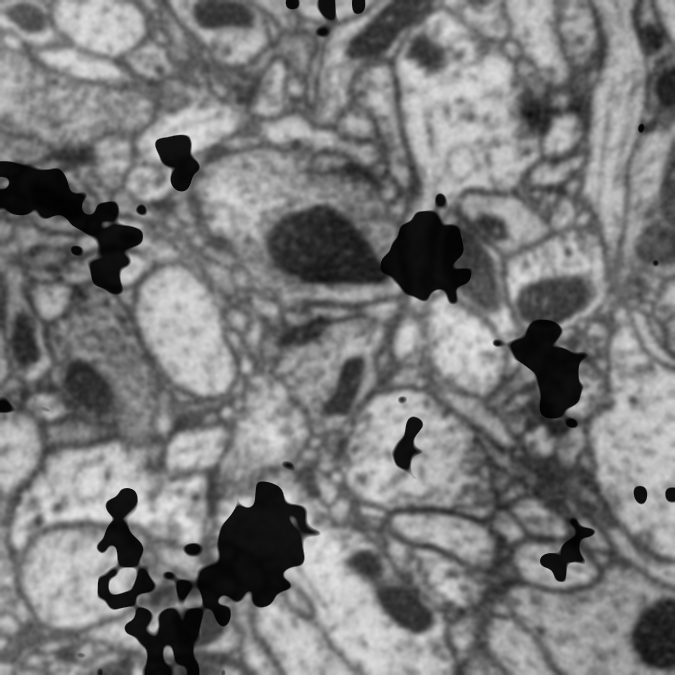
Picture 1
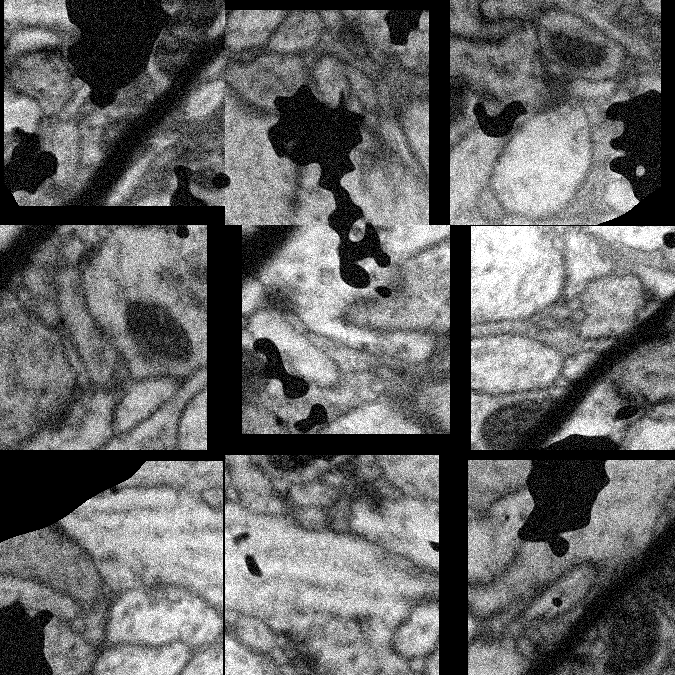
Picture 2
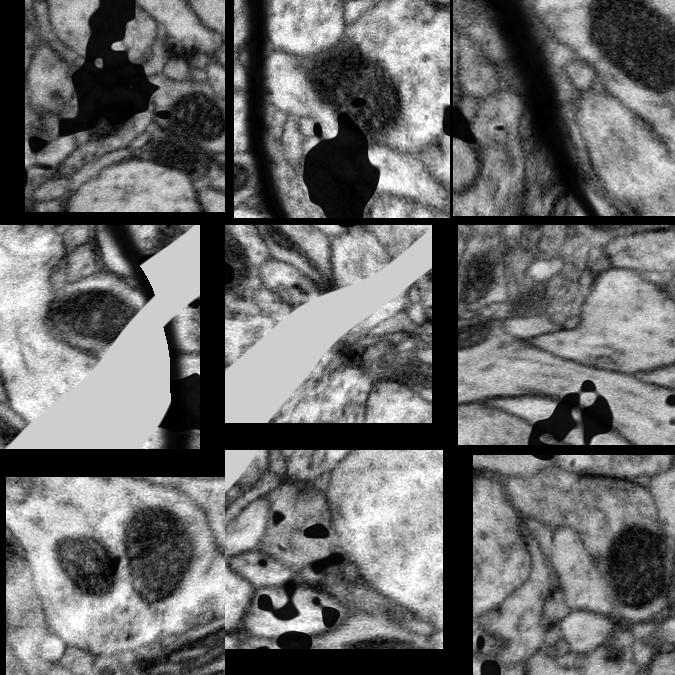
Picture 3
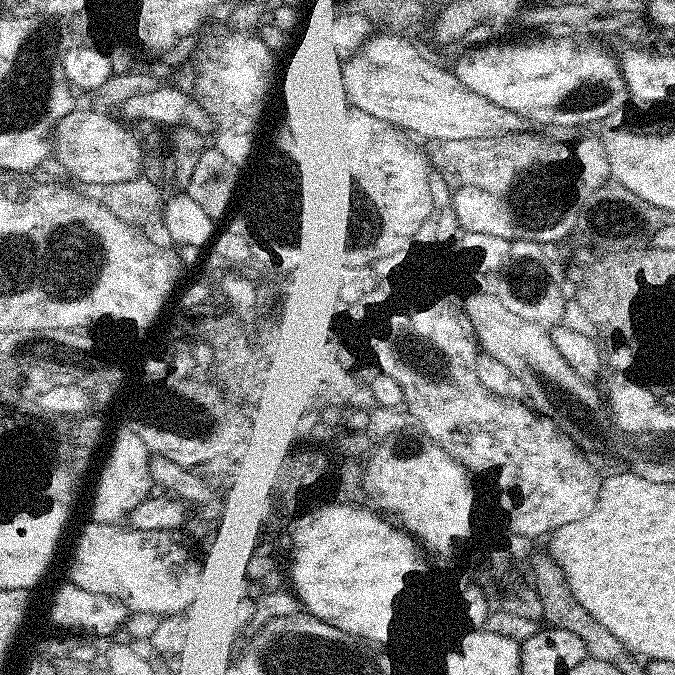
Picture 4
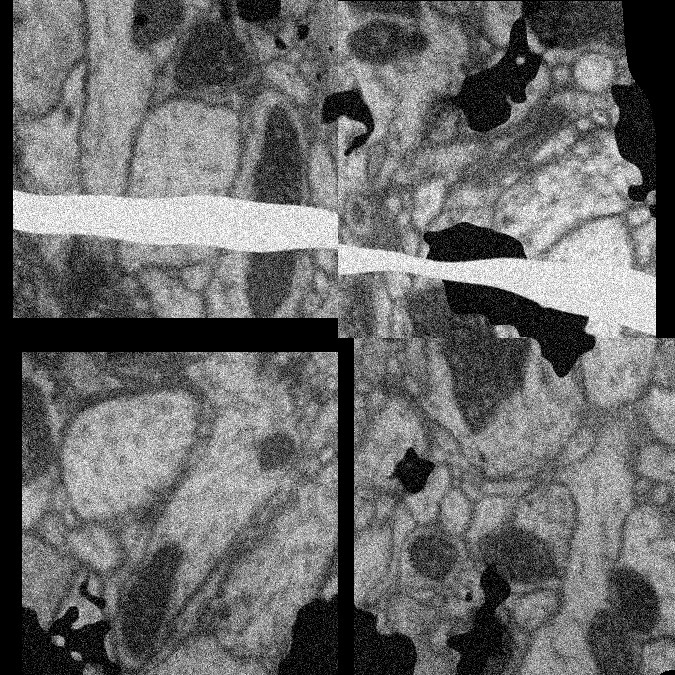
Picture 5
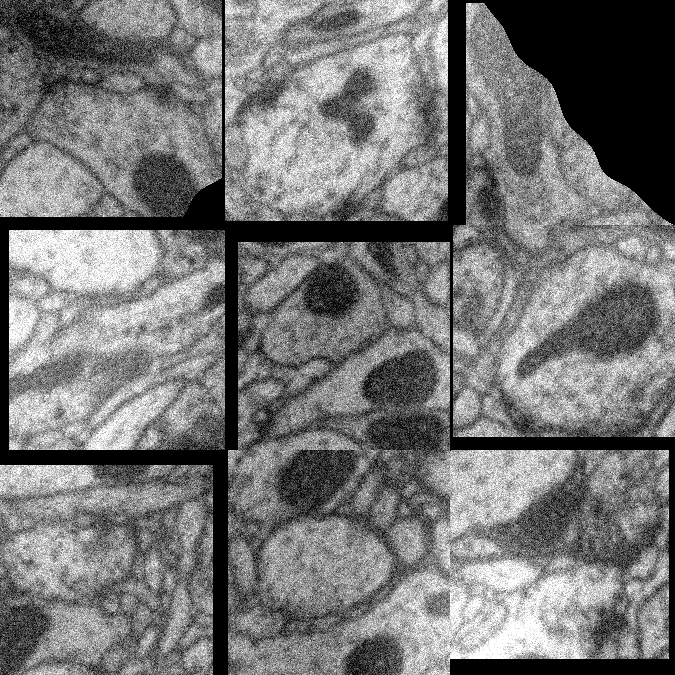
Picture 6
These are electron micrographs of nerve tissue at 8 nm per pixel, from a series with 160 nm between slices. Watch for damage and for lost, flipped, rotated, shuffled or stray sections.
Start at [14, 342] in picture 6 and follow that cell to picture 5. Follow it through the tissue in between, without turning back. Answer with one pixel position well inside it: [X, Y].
[180, 308]

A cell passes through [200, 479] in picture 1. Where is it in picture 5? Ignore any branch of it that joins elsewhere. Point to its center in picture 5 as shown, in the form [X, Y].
[47, 153]

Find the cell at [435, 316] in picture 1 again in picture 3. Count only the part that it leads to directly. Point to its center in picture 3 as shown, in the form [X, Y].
[633, 164]

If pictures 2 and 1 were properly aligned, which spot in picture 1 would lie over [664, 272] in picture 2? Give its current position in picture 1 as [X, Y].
[280, 346]

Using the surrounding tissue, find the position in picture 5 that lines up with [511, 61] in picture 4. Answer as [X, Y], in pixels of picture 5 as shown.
[663, 526]

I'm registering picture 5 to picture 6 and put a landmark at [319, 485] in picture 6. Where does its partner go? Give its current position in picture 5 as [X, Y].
[39, 421]

